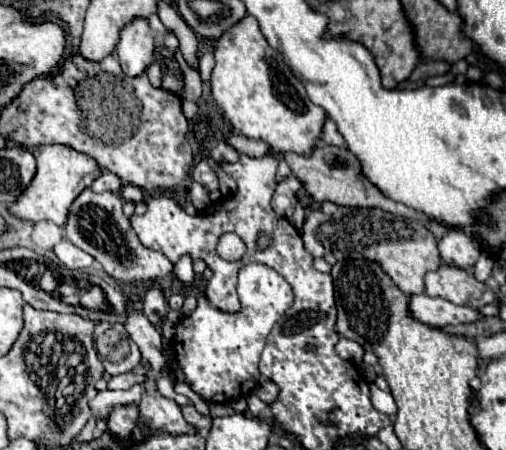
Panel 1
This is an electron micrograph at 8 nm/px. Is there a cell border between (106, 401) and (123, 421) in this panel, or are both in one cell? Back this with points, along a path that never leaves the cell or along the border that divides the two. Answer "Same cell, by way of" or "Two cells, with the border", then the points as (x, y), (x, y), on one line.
Two cells, with the border (107, 423), (109, 417), (111, 417), (111, 413), (113, 413), (115, 409), (131, 408), (132, 406), (138, 405)

